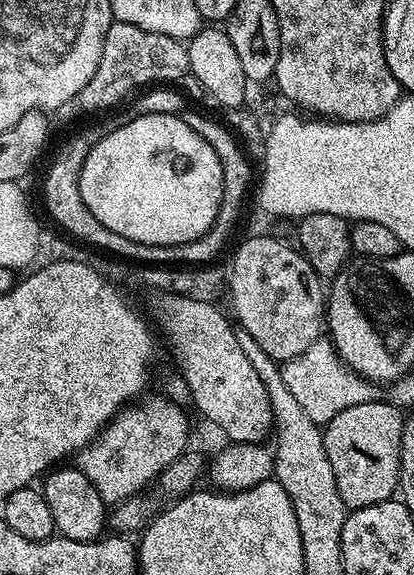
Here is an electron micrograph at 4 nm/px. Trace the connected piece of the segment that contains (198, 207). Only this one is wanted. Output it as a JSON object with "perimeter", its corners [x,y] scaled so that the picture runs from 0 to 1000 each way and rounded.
{"perimeter":[[[338,198],[321,202],[312,209],[312,216],[263,230],[263,237],[246,240],[222,257],[196,292],[191,332],[196,348],[205,348],[205,362],[215,362],[215,369],[225,369],[225,376],[234,376],[234,383],[244,390],[254,390],[254,397],[283,403],[283,410],[302,410],[312,417],[353,428],[425,428],[476,417],[519,388],[519,379],[529,374],[539,355],[534,278],[524,278],[524,264],[514,264],[514,257],[505,257],[505,250],[495,250],[495,243],[486,243],[486,237],[476,237],[476,230],[466,230],[466,223],[457,223],[457,216],[447,216],[432,198]]]}

